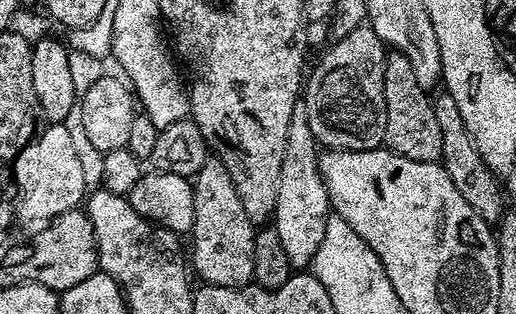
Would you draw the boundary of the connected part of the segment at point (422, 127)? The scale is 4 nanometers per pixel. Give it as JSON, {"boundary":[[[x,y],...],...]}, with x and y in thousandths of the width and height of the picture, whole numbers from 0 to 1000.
{"boundary":[[[760,159],[746,194],[746,436],[748,478],[769,487],[777,500],[793,500],[793,513],[824,513],[839,519],[855,510],[855,408],[847,401],[847,360],[837,306],[816,271],[808,271],[808,242],[800,232],[800,207],[793,207],[793,182],[775,162]]]}

